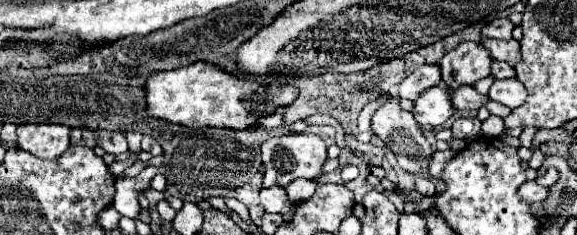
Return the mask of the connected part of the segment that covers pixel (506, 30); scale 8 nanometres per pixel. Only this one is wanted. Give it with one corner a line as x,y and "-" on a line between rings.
494,19
482,27
482,39
512,39
512,29
510,19

